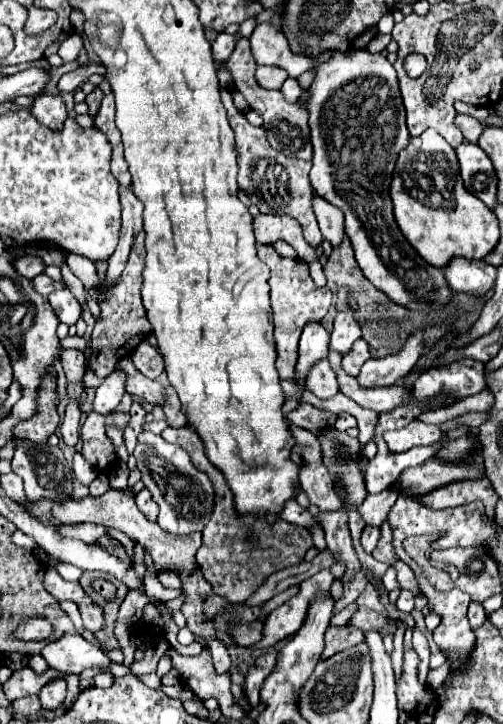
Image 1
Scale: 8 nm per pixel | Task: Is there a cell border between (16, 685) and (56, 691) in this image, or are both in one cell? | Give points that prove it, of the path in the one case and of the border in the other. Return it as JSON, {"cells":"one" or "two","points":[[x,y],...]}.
{"cells":"two","points":[[38,695],[40,694],[40,691],[44,688],[44,685],[48,685],[48,683],[51,683],[55,680],[64,680]]}

